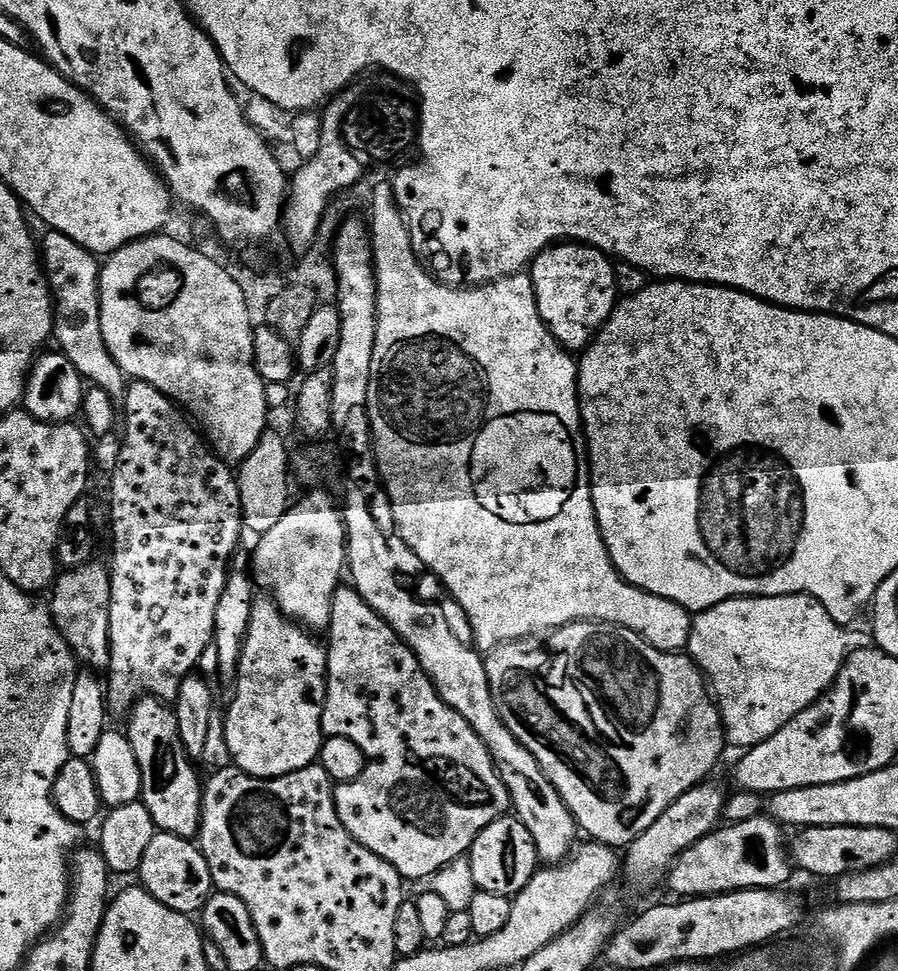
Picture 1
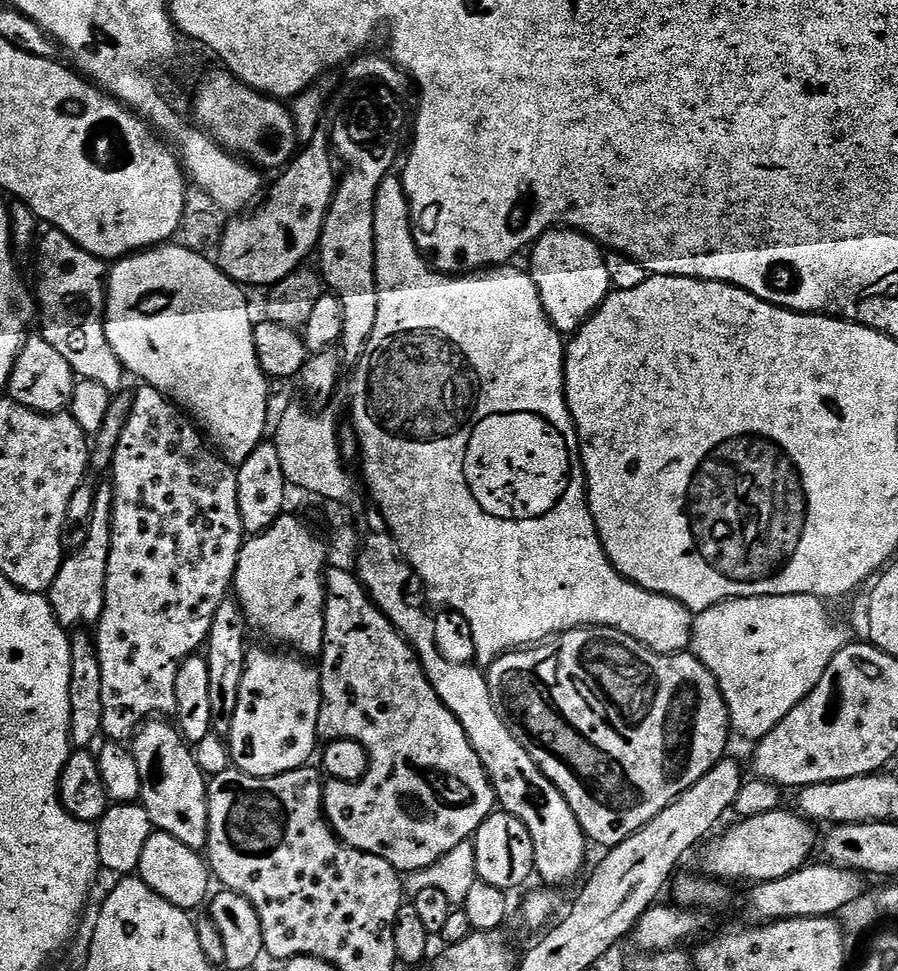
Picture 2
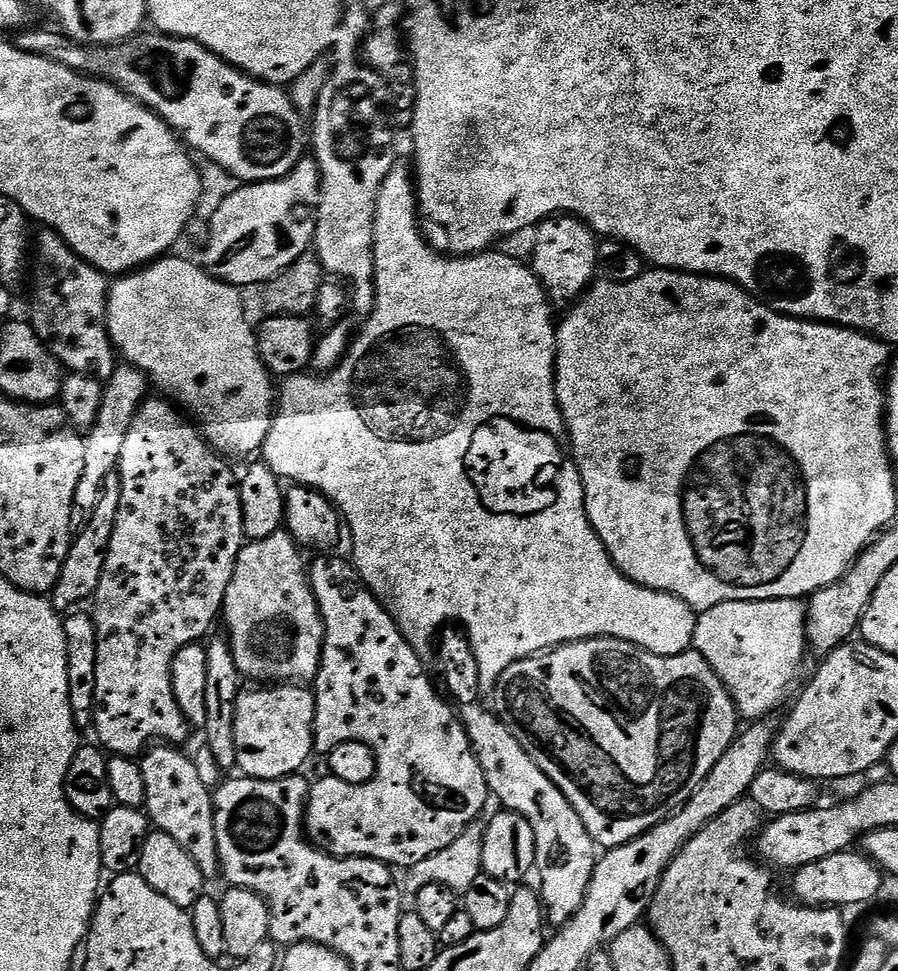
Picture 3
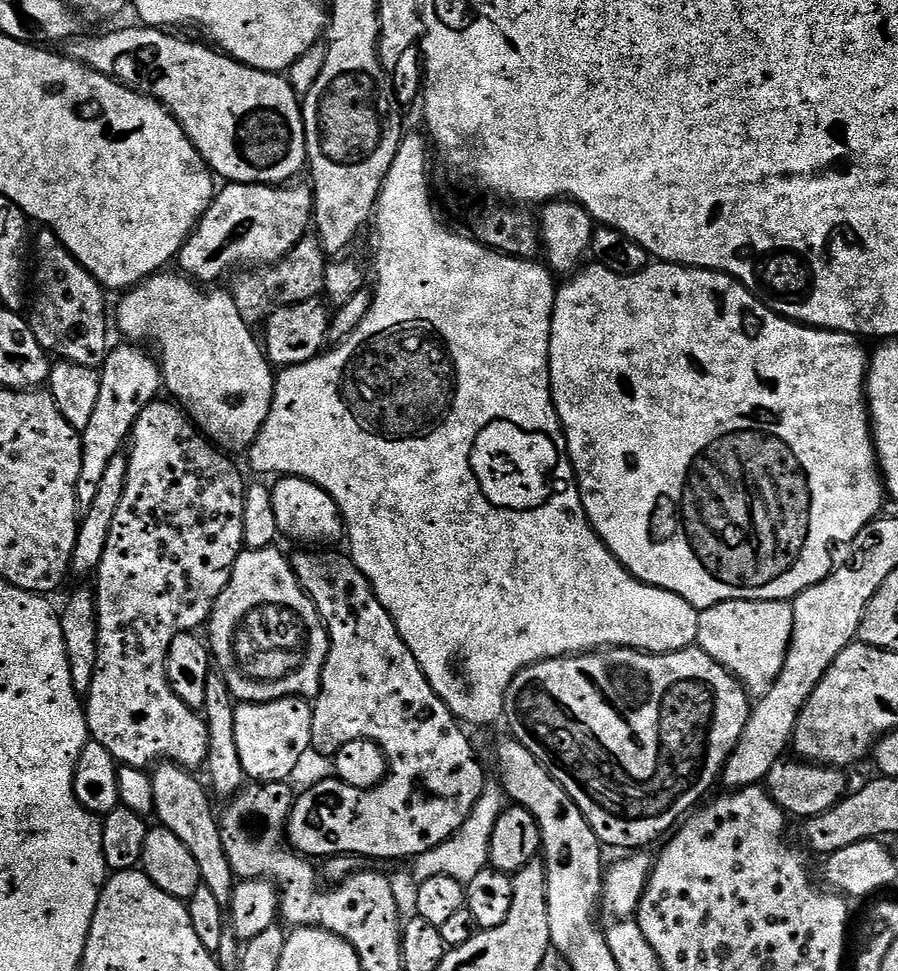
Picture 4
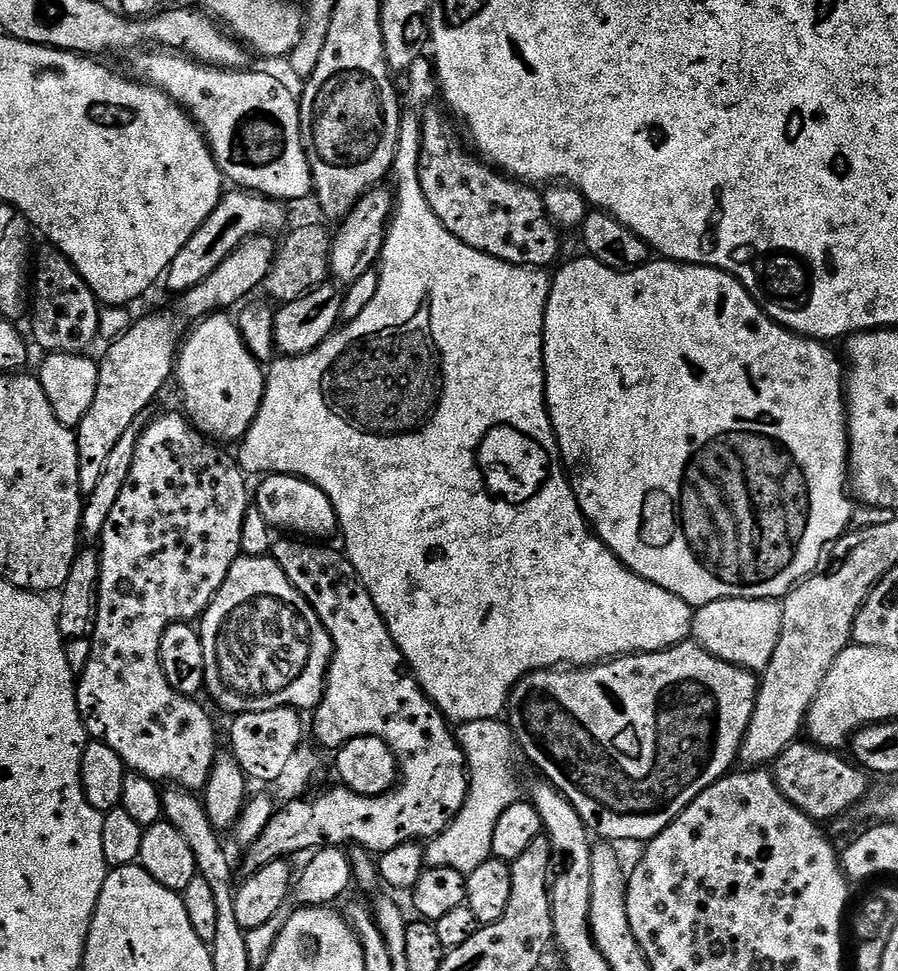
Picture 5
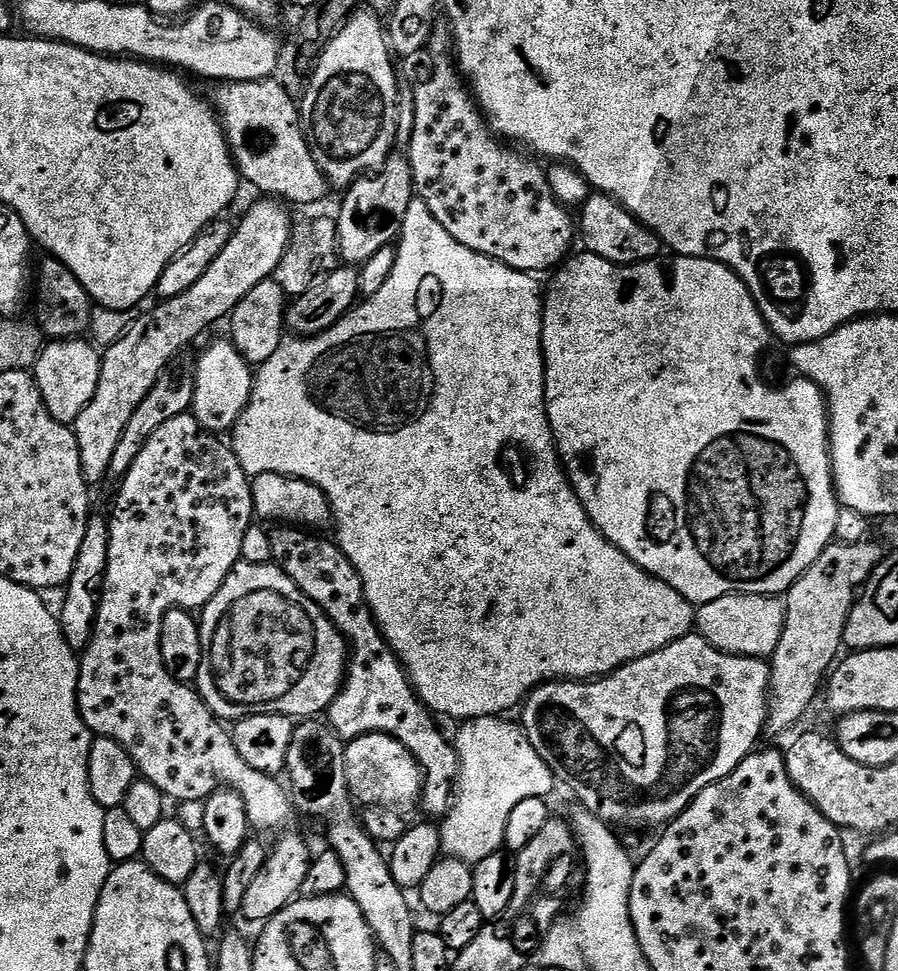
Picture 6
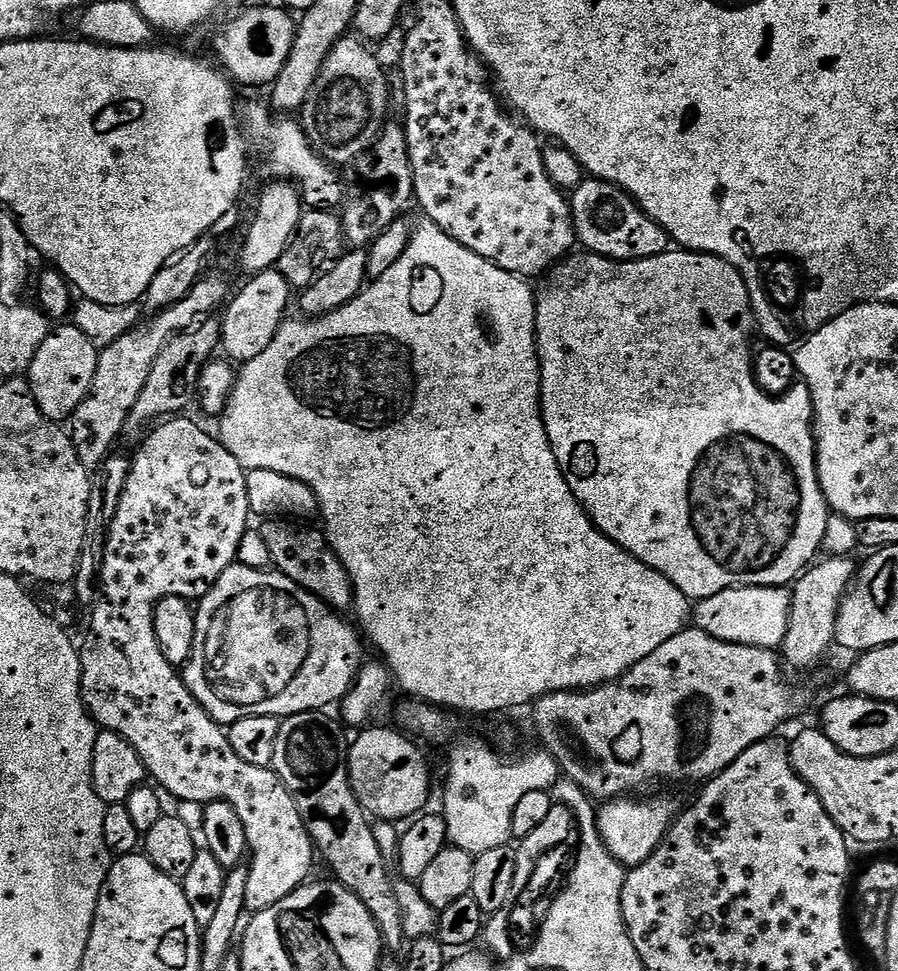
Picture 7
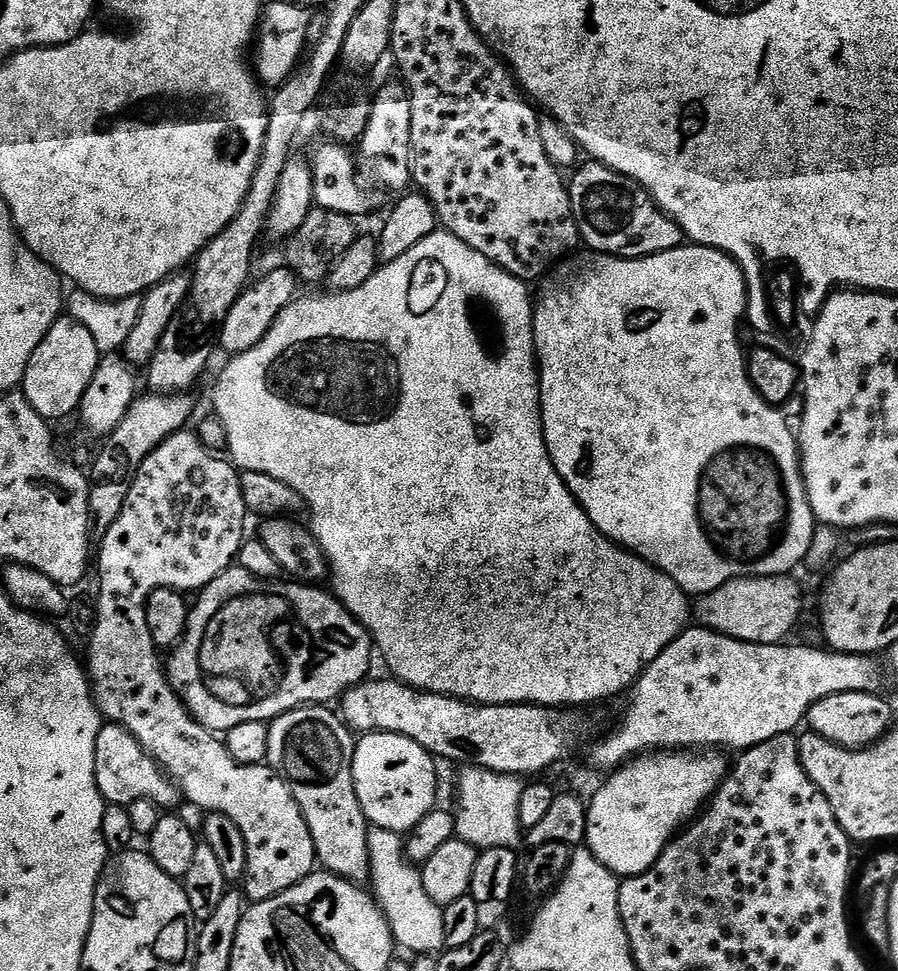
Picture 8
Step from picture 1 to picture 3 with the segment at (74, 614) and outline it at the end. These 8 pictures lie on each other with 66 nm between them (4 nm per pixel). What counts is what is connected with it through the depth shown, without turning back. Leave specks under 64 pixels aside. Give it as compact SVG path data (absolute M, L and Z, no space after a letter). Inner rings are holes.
M119 471L111 472L104 479L104 485L98 498L98 506L87 517L84 529L79 529L73 539L70 550L66 554L66 562L62 562L62 574L58 574L58 582L52 587L50 599L57 612L64 614L75 609L83 600L91 601L98 590L98 582L102 578L102 566L106 566L106 554L110 550L110 538L114 534L114 522L118 522L118 506L122 502L122 482Z

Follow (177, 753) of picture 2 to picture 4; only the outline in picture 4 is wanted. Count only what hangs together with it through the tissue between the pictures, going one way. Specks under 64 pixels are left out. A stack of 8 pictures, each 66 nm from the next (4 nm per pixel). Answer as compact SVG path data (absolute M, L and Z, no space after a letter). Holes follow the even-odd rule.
M161 762L155 765L151 773L154 786L154 816L159 827L170 830L190 850L194 862L198 862L198 874L203 887L210 889L218 902L227 906L232 900L232 889L236 887L238 878L233 874L230 858L226 858L226 846L222 846L220 821L217 809L212 809L213 797L209 789L204 788L195 780L193 773L186 768L179 768L171 762Z

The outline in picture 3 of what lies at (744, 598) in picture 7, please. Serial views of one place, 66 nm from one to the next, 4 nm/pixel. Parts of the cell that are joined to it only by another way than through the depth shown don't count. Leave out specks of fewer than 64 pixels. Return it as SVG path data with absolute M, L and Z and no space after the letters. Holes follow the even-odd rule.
M805 601L722 602L697 615L692 643L728 687L737 713L748 722L763 721L787 698L804 664L804 648L809 647Z

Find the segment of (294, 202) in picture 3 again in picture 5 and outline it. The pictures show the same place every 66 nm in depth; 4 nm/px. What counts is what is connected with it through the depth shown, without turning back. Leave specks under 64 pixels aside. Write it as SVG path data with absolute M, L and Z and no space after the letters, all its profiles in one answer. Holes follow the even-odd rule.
M232 190L221 196L214 214L210 214L210 218L202 222L200 229L192 235L190 242L186 242L186 246L182 246L182 250L178 250L178 258L174 258L174 262L169 266L166 273L169 290L176 292L175 294L188 292L206 278L210 278L210 274L214 274L214 270L218 270L218 266L226 262L226 258L230 258L230 254L238 250L244 240L261 233L276 234L288 220L284 208L285 205L281 201L270 200L267 196L253 194L247 190Z

